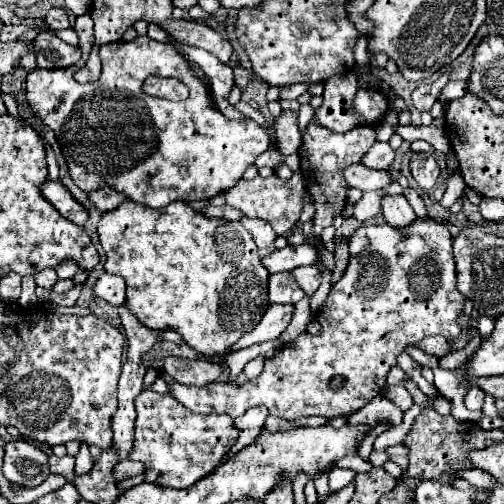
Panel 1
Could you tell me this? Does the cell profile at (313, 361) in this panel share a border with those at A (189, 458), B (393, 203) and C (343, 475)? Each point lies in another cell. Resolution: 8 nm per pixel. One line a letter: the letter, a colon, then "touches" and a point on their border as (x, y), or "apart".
A: touches (196, 412)
B: touches (402, 228)
C: apart

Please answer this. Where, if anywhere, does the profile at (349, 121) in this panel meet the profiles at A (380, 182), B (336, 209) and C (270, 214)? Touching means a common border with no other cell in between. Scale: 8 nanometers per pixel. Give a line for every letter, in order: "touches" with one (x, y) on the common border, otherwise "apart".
A: apart
B: touches (334, 130)
C: apart

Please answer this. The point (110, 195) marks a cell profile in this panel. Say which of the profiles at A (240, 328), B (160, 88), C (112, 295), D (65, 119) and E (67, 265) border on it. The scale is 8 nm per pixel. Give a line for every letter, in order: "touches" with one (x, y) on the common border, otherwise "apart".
A: touches (117, 207)
B: apart
C: apart
D: touches (111, 188)
E: apart

